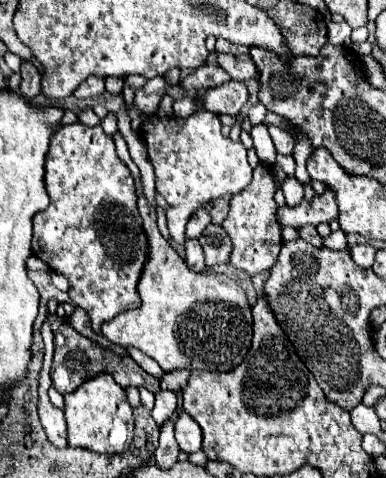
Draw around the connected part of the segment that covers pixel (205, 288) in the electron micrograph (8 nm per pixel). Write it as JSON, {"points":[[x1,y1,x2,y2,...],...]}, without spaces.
{"points":[[144,194,138,196,138,210,150,244,148,264,138,284,142,306,104,322,102,334,114,344,142,350,166,372,180,368,234,370,244,360,252,340,252,314,244,290,232,278,214,270,200,274,188,270,178,252,162,238,156,226,156,208,148,204]]}

